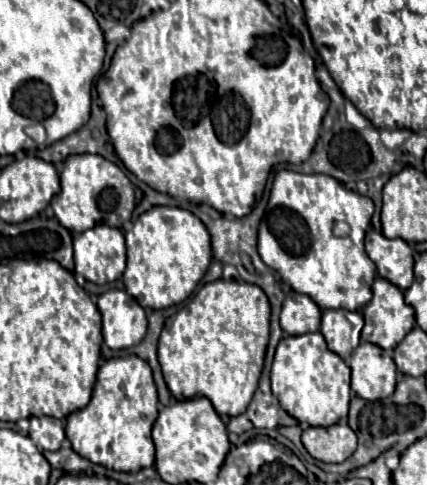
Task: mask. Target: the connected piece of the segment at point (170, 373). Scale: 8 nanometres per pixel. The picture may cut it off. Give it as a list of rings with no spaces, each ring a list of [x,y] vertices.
[[[242,280],[204,284],[196,296],[164,324],[158,360],[176,400],[204,396],[220,416],[238,416],[248,408],[264,366],[270,302],[256,286]]]

